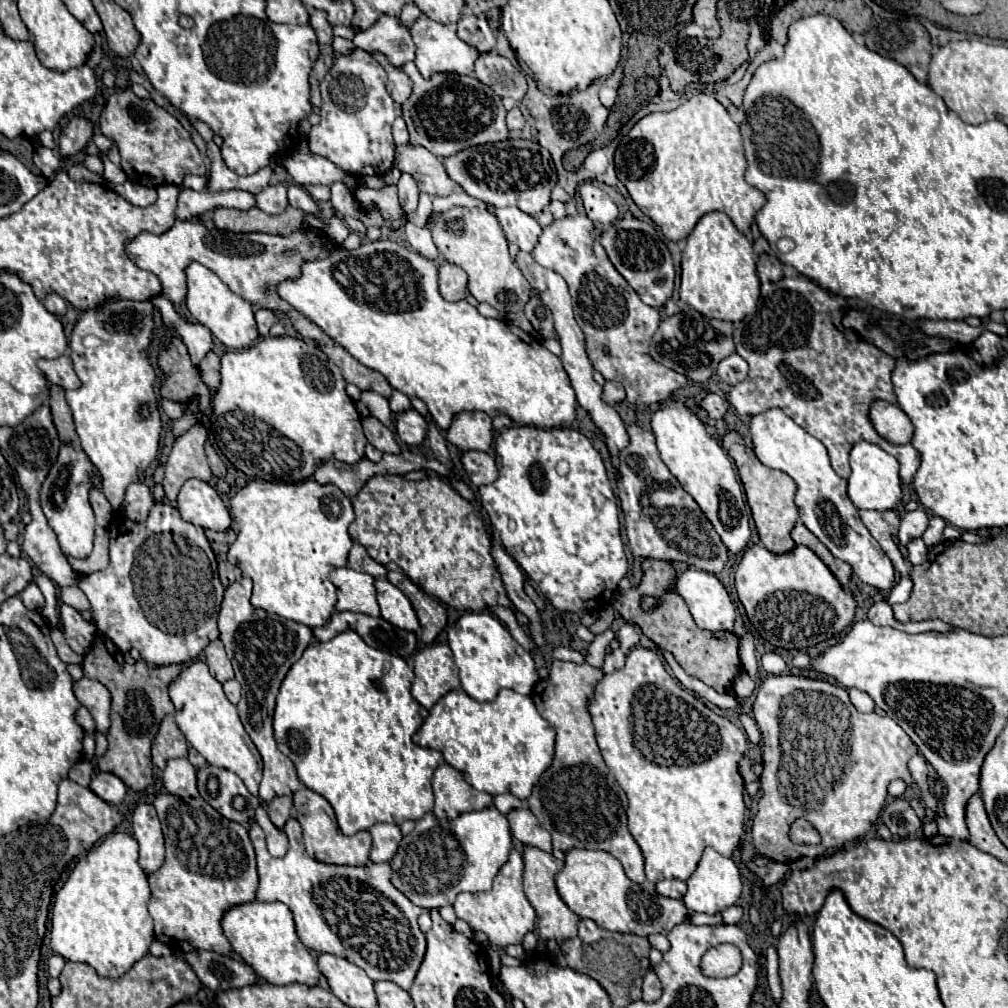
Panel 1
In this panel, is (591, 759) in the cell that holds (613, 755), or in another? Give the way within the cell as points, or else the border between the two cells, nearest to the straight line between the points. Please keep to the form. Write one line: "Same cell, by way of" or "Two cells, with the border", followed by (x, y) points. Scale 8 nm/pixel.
Two cells, with the border (591, 719), (595, 726), (596, 742), (600, 747), (602, 758), (604, 758), (606, 766), (608, 766), (614, 778), (618, 781), (620, 788), (626, 793)

